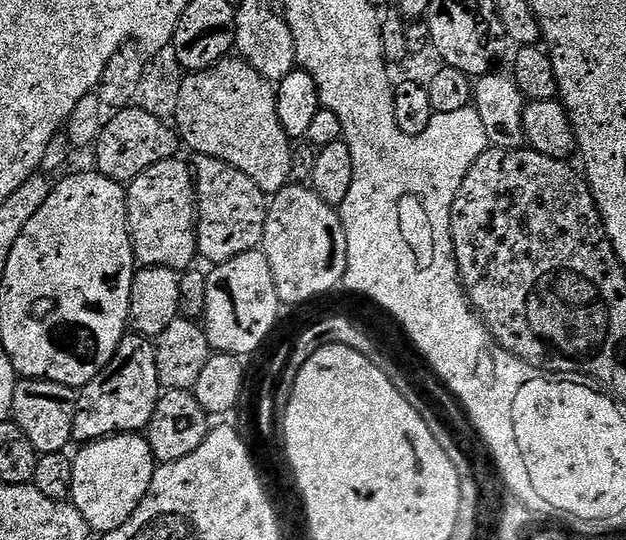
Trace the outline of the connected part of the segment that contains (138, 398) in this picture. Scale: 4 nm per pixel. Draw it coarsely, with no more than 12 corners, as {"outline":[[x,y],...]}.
{"outline":[[118,342],[77,392],[73,442],[145,432],[159,398],[153,346]]}

